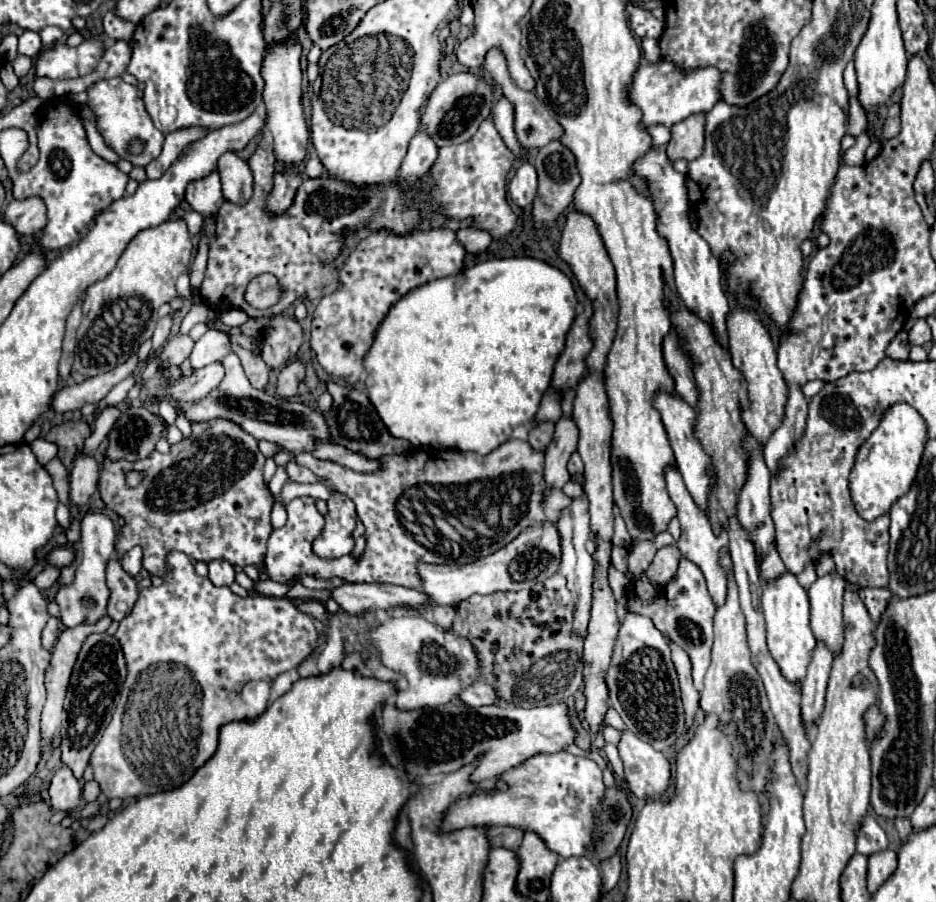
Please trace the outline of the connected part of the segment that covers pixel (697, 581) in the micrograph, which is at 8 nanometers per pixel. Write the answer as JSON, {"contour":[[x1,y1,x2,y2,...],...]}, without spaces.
{"contour":[[680,558,678,564,678,572,676,576,670,580,670,584,666,584,652,602,642,600,640,596,634,594,634,590,628,592,628,612,636,612,642,616,648,616,654,626,672,642,676,642,678,646,682,646,686,650,686,654,692,660,692,678,694,678,694,686,698,692,704,690,704,676,706,670,710,666,710,648,712,648,712,620,714,620,714,600,706,588,706,580,704,574,700,572,700,568,696,564,692,564,686,558]]}

